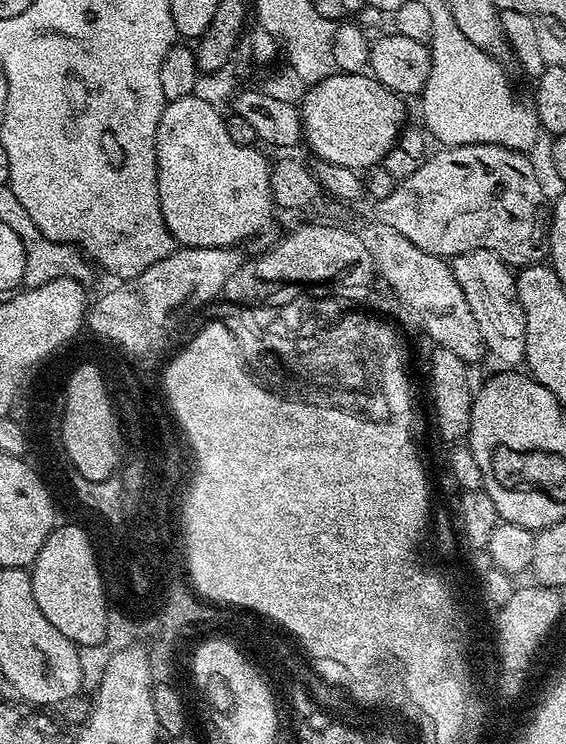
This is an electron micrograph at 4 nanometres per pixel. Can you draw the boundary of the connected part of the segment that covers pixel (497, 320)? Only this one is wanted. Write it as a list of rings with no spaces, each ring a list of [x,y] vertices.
[[[474,250],[454,256],[451,257],[450,263],[458,286],[462,286],[462,294],[466,294],[466,302],[470,302],[470,310],[478,322],[478,330],[482,330],[487,355],[493,356],[500,366],[523,365],[526,322],[524,311],[518,302],[513,269],[490,250]]]

